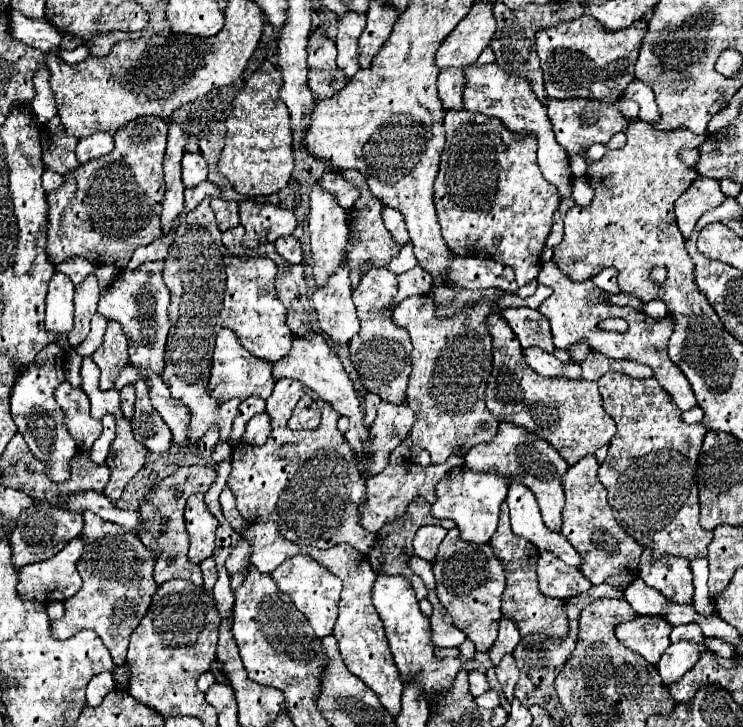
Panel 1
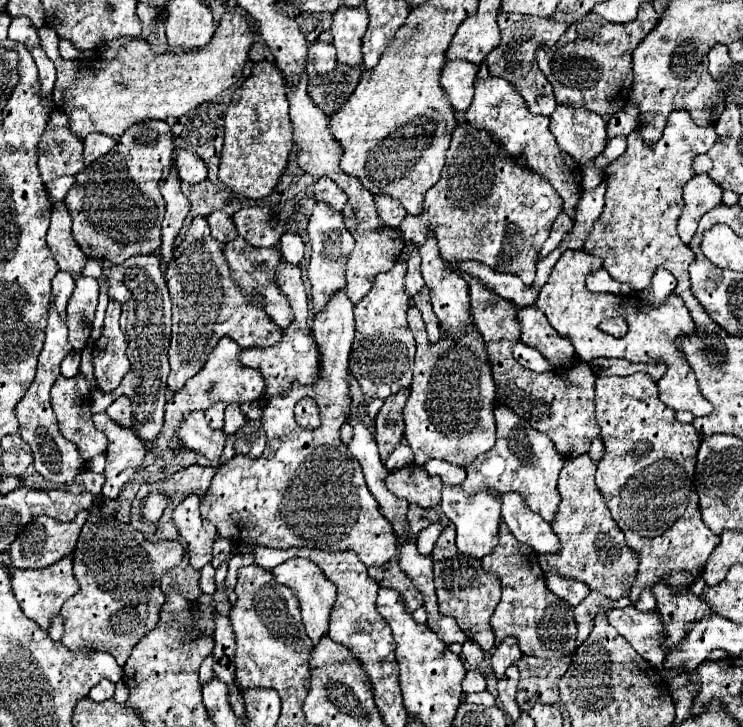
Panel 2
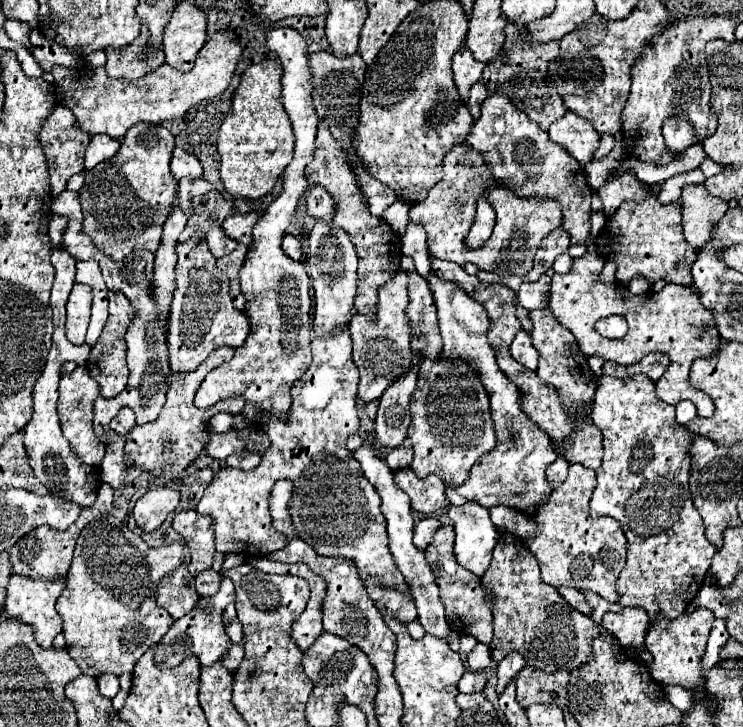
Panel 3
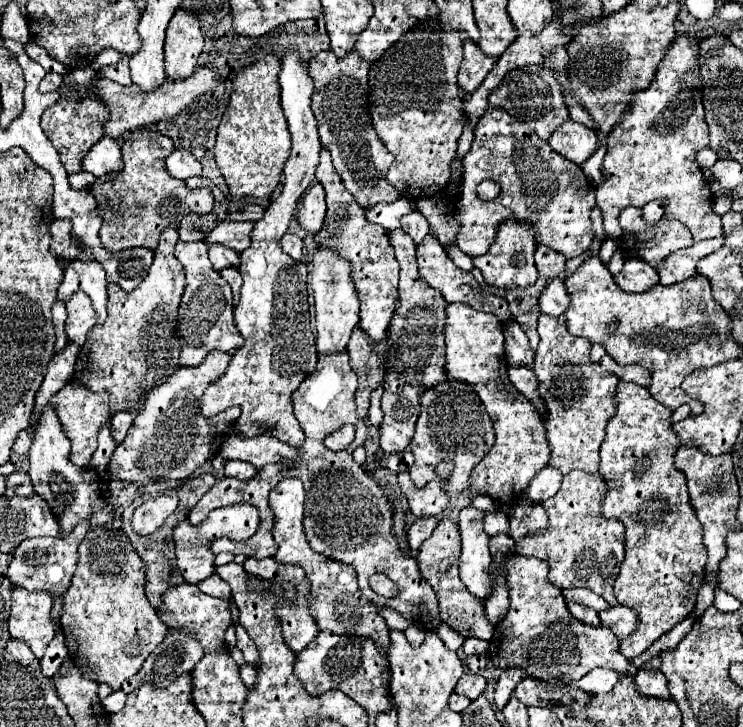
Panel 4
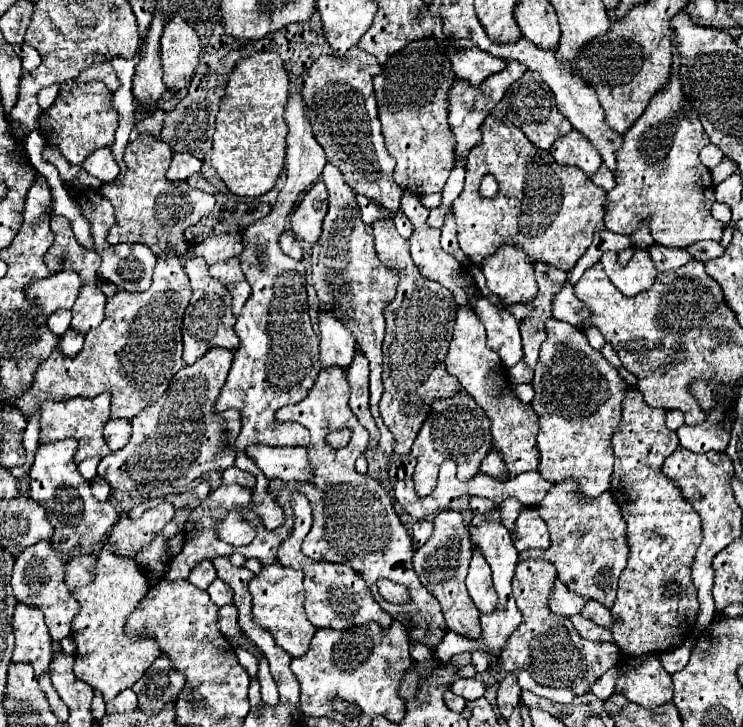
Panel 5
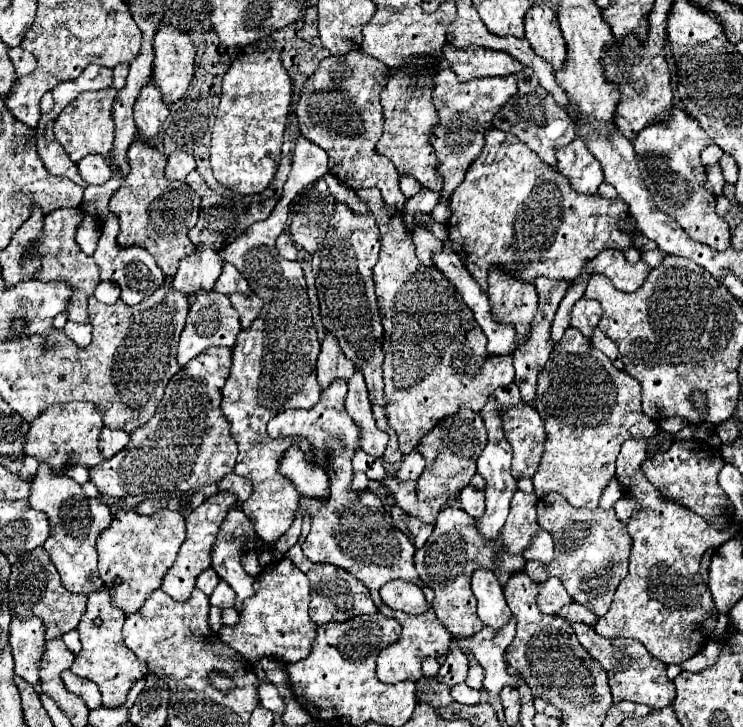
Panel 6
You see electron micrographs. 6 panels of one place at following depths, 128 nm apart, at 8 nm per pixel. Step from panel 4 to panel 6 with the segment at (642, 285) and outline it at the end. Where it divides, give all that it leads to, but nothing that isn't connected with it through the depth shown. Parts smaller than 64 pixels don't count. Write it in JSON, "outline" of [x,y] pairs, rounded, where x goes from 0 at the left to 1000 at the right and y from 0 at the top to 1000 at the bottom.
{"outline":[[[813,344],[794,363],[797,369],[791,369],[791,377],[813,377],[834,402],[859,399],[875,374],[864,358],[848,363],[832,344]]]}

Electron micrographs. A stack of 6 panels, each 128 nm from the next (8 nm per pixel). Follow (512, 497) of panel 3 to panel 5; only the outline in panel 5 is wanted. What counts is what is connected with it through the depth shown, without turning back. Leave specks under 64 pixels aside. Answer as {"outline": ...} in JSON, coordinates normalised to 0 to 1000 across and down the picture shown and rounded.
{"outline":[[[619,421],[611,465],[606,470],[606,481],[600,487],[600,509],[619,523],[624,536],[638,545],[641,556],[654,567],[659,578],[659,594],[665,602],[665,613],[678,624],[678,635],[684,644],[684,657],[692,657],[703,649],[724,644],[724,572],[713,556],[703,556],[689,542],[689,528],[684,523],[684,512],[673,498],[670,487],[654,476],[654,454],[646,446],[643,435],[630,421]]]}

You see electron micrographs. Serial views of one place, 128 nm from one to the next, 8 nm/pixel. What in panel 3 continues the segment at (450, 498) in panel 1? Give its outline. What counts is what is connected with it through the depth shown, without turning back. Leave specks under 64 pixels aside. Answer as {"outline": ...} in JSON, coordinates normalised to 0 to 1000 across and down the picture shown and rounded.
{"outline":[[[627,691],[624,696],[606,696],[603,710],[614,729],[611,765],[616,776],[649,795],[673,737],[657,702],[641,691]]]}

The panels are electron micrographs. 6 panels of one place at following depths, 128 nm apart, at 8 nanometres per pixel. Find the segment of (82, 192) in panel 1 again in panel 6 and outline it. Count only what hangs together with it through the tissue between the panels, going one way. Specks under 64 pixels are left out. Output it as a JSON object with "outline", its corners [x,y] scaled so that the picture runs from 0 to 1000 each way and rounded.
{"outline":[[[180,195],[172,206],[172,220],[178,234],[167,245],[164,259],[148,275],[148,292],[156,294],[162,308],[159,336],[167,341],[188,338],[199,344],[218,374],[231,382],[240,360],[264,347],[264,338],[253,330],[253,316],[264,311],[269,270],[253,253],[231,253],[223,248],[223,215],[197,195]]]}

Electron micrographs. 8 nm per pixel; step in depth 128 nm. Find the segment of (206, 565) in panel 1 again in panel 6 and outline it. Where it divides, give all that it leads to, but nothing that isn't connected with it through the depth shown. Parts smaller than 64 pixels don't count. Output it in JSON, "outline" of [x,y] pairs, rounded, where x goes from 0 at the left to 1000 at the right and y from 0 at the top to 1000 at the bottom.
{"outline":[[[299,798],[293,806],[291,806],[291,812],[288,812],[288,817],[283,820],[283,831],[285,834],[293,834],[293,836],[312,836],[315,834],[315,812]]]}

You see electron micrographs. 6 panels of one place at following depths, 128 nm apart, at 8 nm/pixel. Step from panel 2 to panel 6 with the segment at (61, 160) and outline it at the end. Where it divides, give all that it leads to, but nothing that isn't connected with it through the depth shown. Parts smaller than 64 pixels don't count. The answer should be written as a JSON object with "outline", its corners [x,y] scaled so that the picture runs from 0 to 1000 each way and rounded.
{"outline":[[[153,118],[143,124],[114,125],[81,154],[73,184],[97,223],[108,223],[118,212],[148,212],[153,193],[151,165],[153,132],[156,132]]]}

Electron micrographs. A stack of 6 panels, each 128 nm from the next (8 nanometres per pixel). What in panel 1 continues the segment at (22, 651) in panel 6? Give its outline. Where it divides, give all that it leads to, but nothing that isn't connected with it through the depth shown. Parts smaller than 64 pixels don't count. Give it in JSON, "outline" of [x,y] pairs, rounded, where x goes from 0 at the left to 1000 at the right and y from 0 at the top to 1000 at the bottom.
{"outline":[[[105,737],[97,746],[92,746],[89,754],[83,754],[73,768],[27,781],[24,806],[22,806],[24,817],[40,828],[86,828],[86,825],[97,823],[110,809],[110,795],[102,787],[102,773],[105,773],[110,757],[113,757],[113,743]]]}

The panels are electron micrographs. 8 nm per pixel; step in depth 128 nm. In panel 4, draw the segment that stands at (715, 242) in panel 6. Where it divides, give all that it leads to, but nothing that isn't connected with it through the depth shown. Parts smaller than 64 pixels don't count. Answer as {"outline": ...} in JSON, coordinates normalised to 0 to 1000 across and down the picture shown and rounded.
{"outline":[[[915,50],[902,61],[894,83],[888,85],[880,113],[875,121],[856,127],[851,135],[851,151],[843,154],[840,165],[818,184],[818,206],[813,217],[813,237],[816,248],[802,256],[802,283],[810,289],[813,314],[821,327],[834,327],[834,308],[832,294],[845,286],[867,286],[878,275],[894,275],[896,289],[894,300],[915,303],[931,319],[934,333],[953,330],[972,325],[972,303],[966,294],[958,292],[958,264],[953,259],[953,248],[945,239],[945,231],[937,223],[937,209],[953,201],[953,173],[948,165],[948,146],[945,146],[945,127],[942,127],[942,107],[939,102],[939,55],[929,55]]]}

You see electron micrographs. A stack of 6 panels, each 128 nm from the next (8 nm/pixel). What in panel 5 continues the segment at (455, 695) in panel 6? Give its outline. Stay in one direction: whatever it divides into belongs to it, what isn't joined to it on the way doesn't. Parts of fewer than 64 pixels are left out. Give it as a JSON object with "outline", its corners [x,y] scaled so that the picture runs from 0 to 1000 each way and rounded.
{"outline":[[[619,933],[619,935],[614,935],[614,938],[608,941],[606,949],[608,949],[611,955],[622,957],[624,963],[643,963],[643,960],[649,960],[651,952],[654,952],[654,946],[651,946],[651,941],[649,941],[646,933]]]}

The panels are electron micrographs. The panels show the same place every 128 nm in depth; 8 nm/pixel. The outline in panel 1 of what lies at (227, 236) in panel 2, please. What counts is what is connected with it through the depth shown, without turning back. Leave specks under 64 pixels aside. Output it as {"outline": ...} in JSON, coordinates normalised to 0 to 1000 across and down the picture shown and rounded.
{"outline":[[[285,272],[283,283],[288,289],[288,297],[291,297],[296,319],[304,319],[304,316],[310,316],[310,314],[323,308],[320,305],[320,281],[318,278],[307,278],[301,272]]]}

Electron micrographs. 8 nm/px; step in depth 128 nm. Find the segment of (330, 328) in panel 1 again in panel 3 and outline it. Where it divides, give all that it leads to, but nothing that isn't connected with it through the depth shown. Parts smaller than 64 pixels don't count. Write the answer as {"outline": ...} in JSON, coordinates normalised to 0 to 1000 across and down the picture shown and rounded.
{"outline":[[[468,451],[447,465],[423,465],[420,490],[420,503],[393,531],[388,580],[363,578],[355,586],[366,611],[353,627],[350,641],[336,649],[299,644],[275,674],[264,704],[288,710],[291,759],[361,765],[382,754],[382,737],[366,726],[361,702],[363,674],[371,660],[393,660],[398,671],[390,688],[390,710],[406,743],[412,743],[431,765],[460,765],[474,770],[487,801],[506,792],[517,795],[517,809],[552,814],[552,803],[538,790],[522,754],[511,682],[490,657],[474,622],[466,619],[466,605],[474,597],[482,597],[485,589],[485,575],[479,569],[485,514],[474,498]]]}

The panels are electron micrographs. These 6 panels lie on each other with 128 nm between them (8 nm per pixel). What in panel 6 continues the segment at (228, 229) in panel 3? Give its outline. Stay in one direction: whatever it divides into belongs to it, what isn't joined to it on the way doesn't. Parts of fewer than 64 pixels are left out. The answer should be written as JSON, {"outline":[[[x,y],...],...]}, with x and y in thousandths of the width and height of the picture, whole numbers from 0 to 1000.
{"outline":[[[272,341],[242,360],[231,393],[237,396],[237,402],[245,402],[253,410],[258,410],[261,402],[269,399],[283,402],[296,380],[296,371],[299,358],[293,355],[293,347],[285,341]]]}

